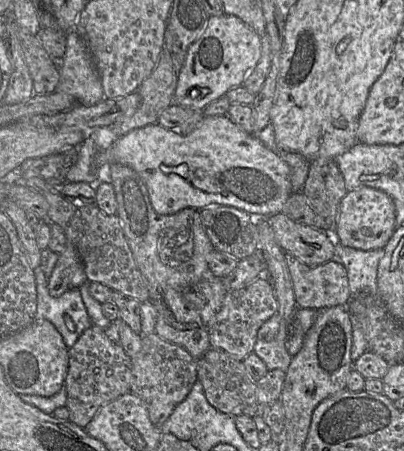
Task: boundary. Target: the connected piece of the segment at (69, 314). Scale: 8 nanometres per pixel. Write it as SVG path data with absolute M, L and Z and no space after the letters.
M59 254L52 257L50 271L42 270L41 265L34 269L37 291L37 310L35 320L50 321L62 335L66 346L70 349L80 335L93 323L87 313L81 297L80 289L74 288L58 297L52 297L48 291L48 279L59 259Z

